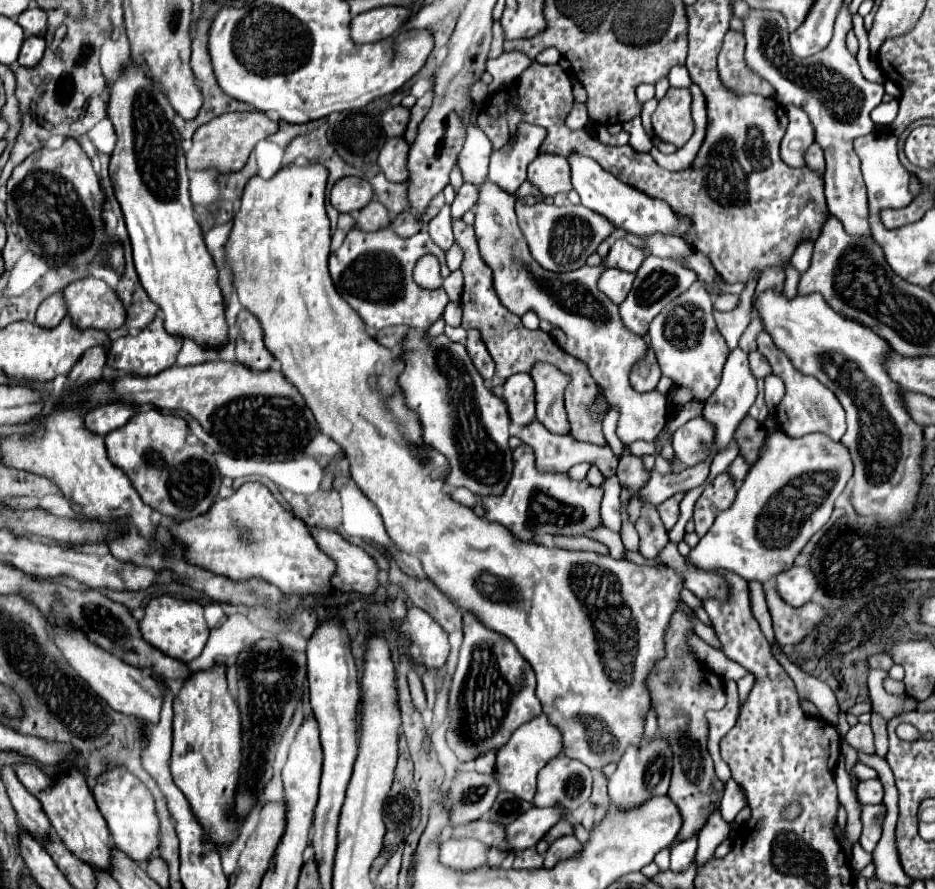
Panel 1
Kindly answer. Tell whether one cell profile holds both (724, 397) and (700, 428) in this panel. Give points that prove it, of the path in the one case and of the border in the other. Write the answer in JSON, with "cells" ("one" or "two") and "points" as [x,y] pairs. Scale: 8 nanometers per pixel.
{"cells":"two","points":[[702,415],[703,418],[706,418],[709,422],[711,422],[716,432],[715,449],[713,451],[713,454]]}

